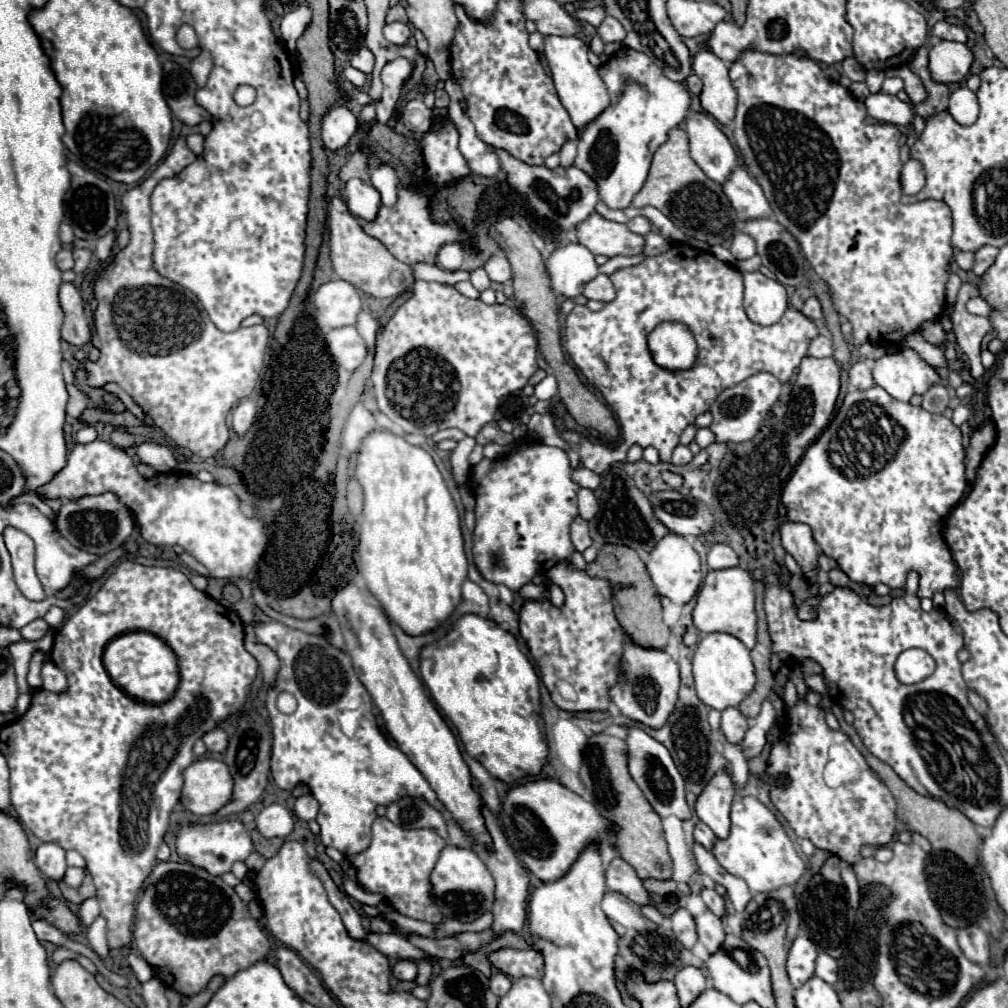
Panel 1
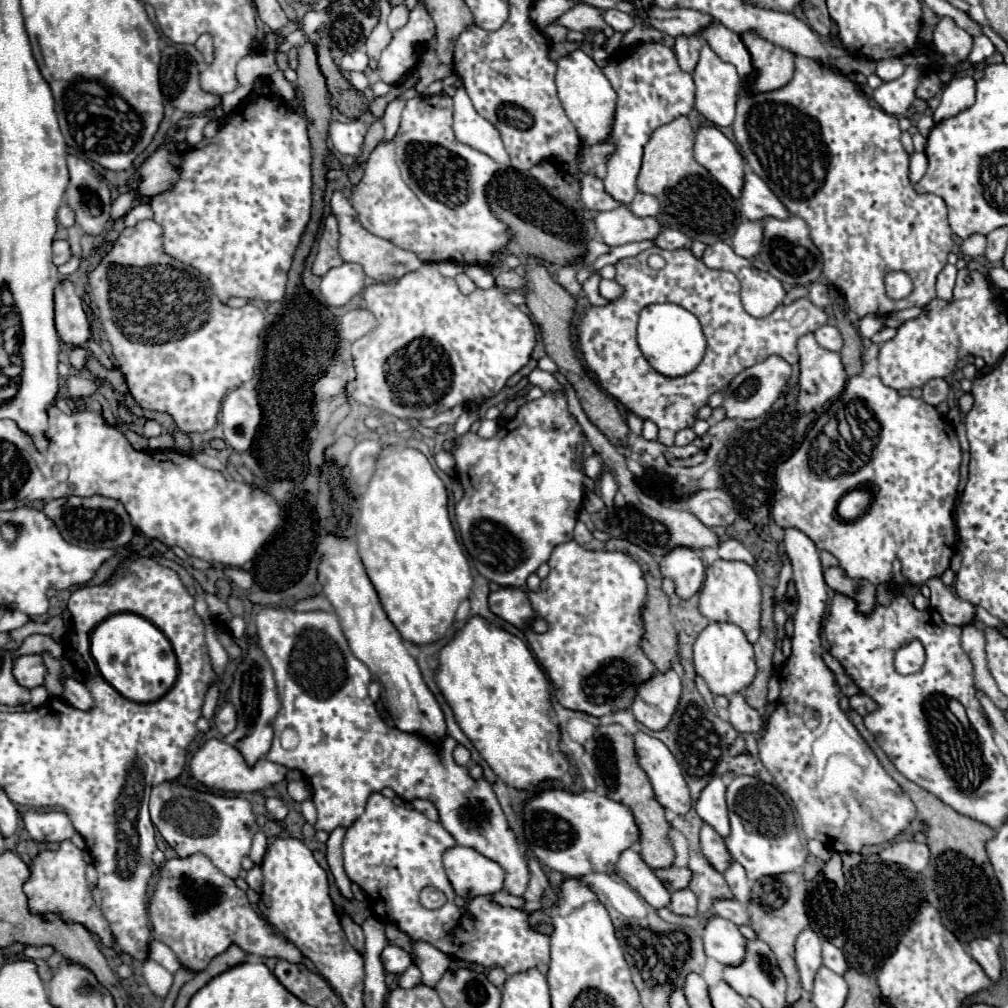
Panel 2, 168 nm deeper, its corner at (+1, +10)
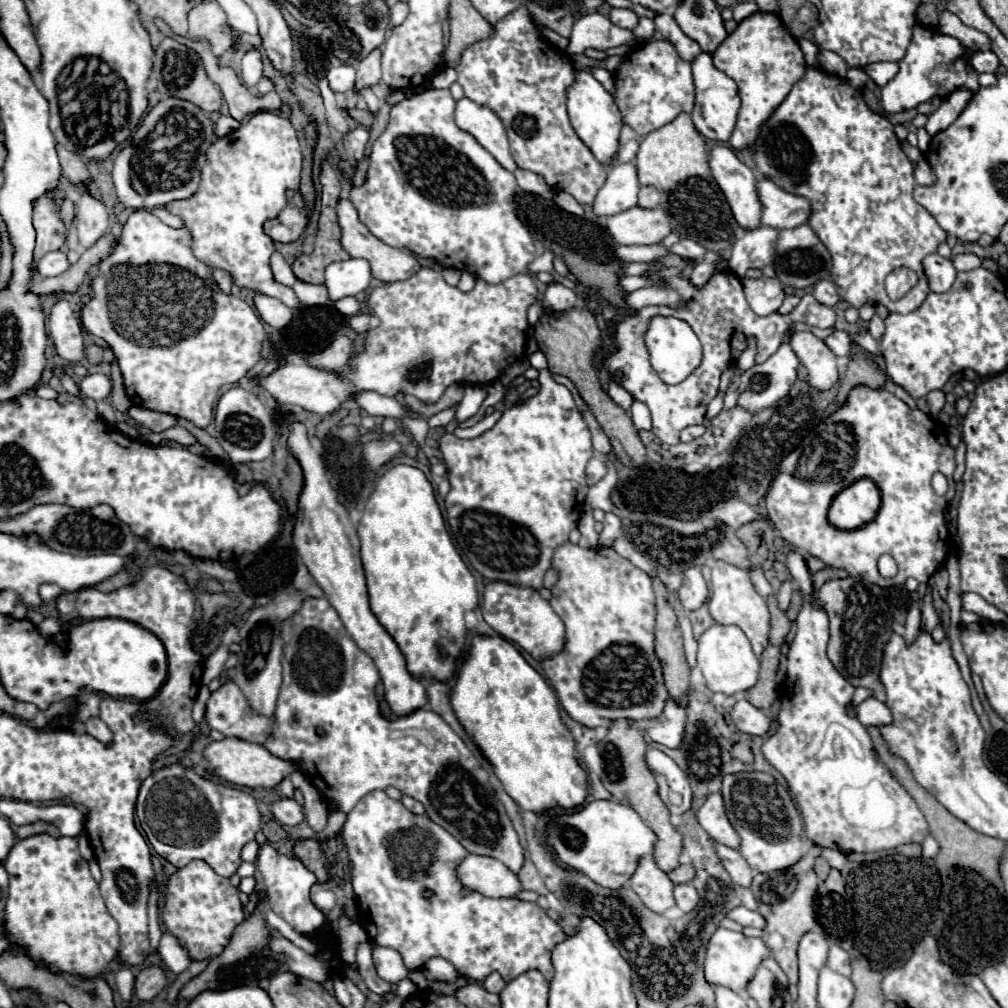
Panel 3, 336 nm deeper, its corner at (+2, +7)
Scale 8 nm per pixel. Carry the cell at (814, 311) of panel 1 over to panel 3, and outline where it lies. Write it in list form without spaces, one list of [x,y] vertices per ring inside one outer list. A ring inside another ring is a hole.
[[[821,280],[813,286],[813,296],[817,298],[817,302],[825,304],[825,306],[835,306],[841,298],[839,298],[839,290],[831,280]]]

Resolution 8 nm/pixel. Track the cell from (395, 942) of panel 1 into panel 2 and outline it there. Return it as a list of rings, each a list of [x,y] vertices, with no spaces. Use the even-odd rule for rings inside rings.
[[[414,943],[414,953],[416,953],[416,965],[422,971],[422,983],[428,987],[434,987],[440,977],[446,973],[450,965],[450,957],[432,947],[430,943]]]

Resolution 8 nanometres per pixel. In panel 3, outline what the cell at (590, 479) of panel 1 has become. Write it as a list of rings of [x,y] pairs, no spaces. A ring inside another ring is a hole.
[[[593,456],[593,458],[589,460],[589,464],[587,464],[587,484],[589,484],[589,486],[597,484],[605,474],[607,474],[605,462],[603,462],[599,456]]]

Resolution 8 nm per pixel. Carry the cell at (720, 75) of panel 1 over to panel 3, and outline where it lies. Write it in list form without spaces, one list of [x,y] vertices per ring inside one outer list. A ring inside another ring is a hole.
[[[701,52],[693,60],[693,80],[695,80],[695,108],[691,112],[691,118],[693,118],[695,128],[705,138],[711,138],[717,142],[727,142],[733,134],[737,114],[739,114],[739,104],[741,104],[735,80],[729,78],[725,72],[717,70],[711,54],[705,54],[705,52]]]

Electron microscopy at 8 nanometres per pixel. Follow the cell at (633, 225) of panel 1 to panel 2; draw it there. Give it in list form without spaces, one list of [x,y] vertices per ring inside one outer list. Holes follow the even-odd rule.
[[[636,193],[630,209],[632,209],[632,213],[638,215],[638,217],[652,217],[652,215],[658,213],[658,201],[656,201],[656,197],[652,197],[652,195]]]

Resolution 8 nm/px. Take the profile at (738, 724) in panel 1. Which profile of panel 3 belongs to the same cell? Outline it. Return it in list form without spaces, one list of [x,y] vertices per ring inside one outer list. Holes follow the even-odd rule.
[[[737,700],[737,704],[731,708],[731,720],[739,732],[751,736],[765,736],[771,728],[769,712],[755,708],[747,700]]]

